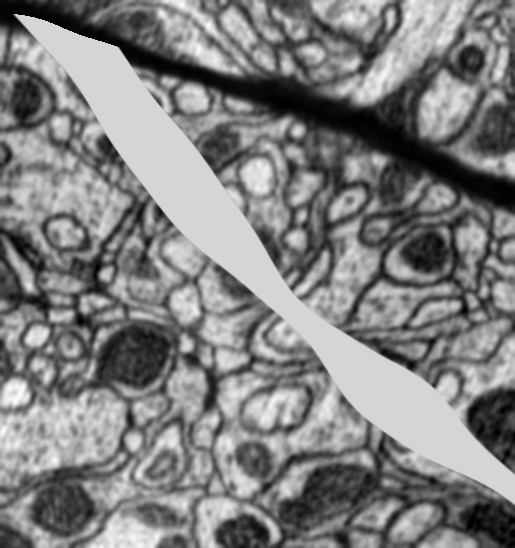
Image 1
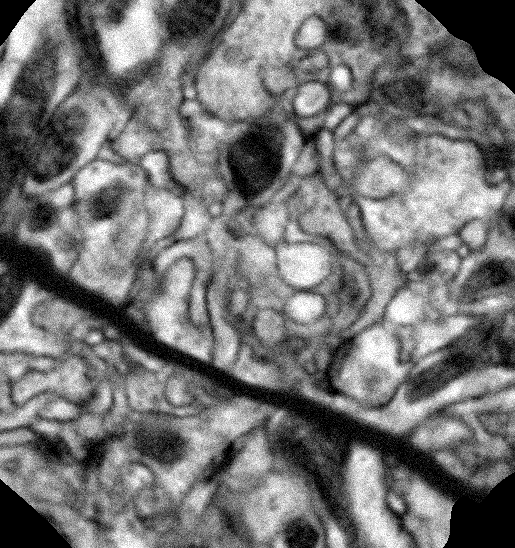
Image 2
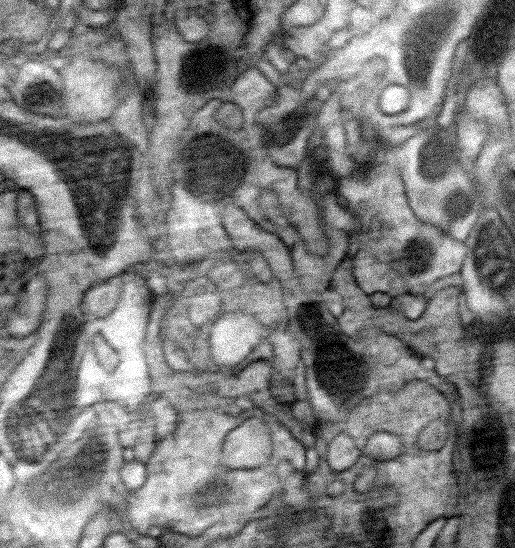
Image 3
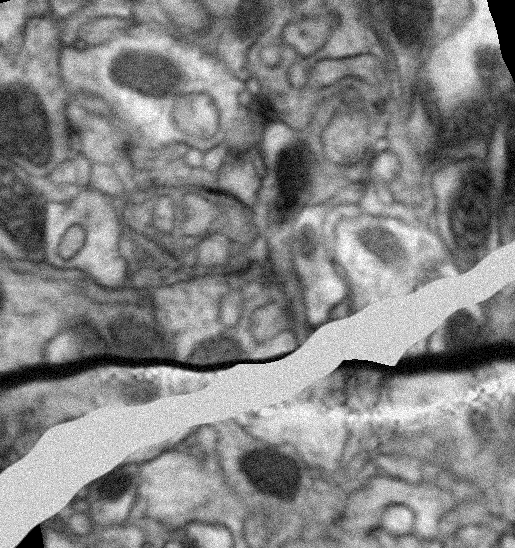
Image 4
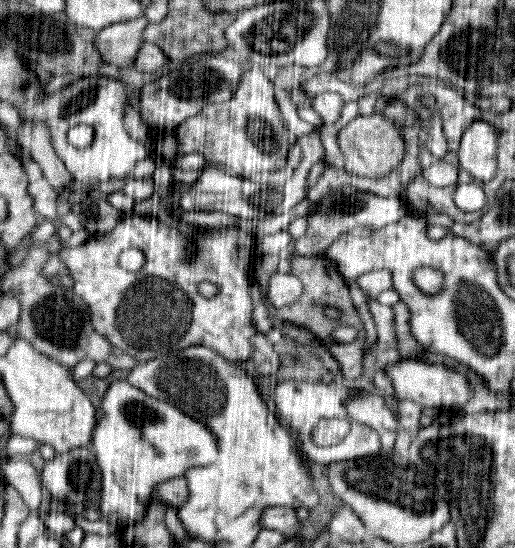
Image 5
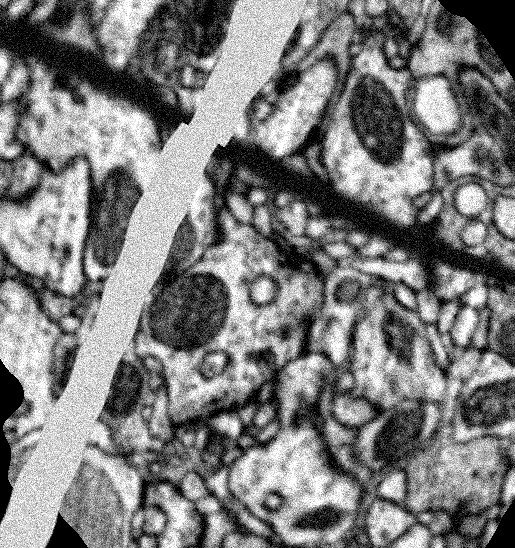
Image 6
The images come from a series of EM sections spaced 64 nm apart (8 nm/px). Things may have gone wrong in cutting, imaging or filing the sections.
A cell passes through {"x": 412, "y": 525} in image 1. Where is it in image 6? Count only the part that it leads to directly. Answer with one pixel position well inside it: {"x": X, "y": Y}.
{"x": 385, "y": 522}

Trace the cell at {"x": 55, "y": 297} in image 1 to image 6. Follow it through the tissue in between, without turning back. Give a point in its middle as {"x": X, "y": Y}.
{"x": 378, "y": 162}

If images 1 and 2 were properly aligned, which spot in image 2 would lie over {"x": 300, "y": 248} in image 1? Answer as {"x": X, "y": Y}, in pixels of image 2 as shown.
{"x": 226, "y": 311}

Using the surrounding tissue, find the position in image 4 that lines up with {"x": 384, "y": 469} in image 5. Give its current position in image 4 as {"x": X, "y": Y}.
{"x": 28, "y": 205}

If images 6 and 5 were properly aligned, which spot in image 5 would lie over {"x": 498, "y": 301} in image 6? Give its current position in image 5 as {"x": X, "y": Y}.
{"x": 362, "y": 93}

